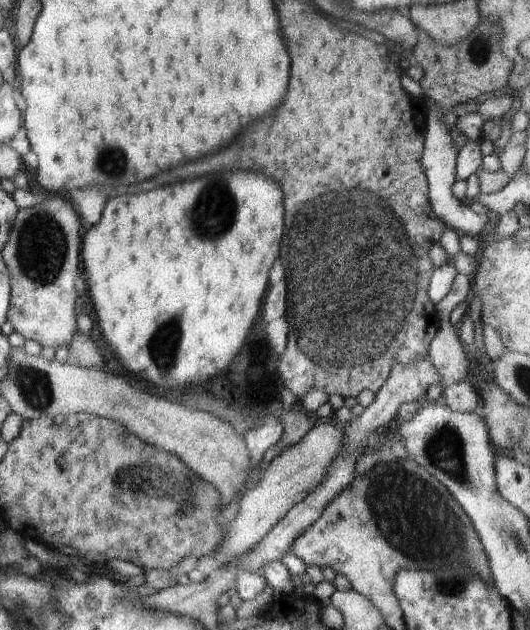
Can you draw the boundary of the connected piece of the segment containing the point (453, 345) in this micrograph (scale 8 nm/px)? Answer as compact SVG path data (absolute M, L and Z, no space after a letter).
M449 320L440 322L440 328L431 340L428 355L441 376L440 384L443 388L463 382L467 377L471 362L463 352L464 348L467 347L459 340L458 326Z

